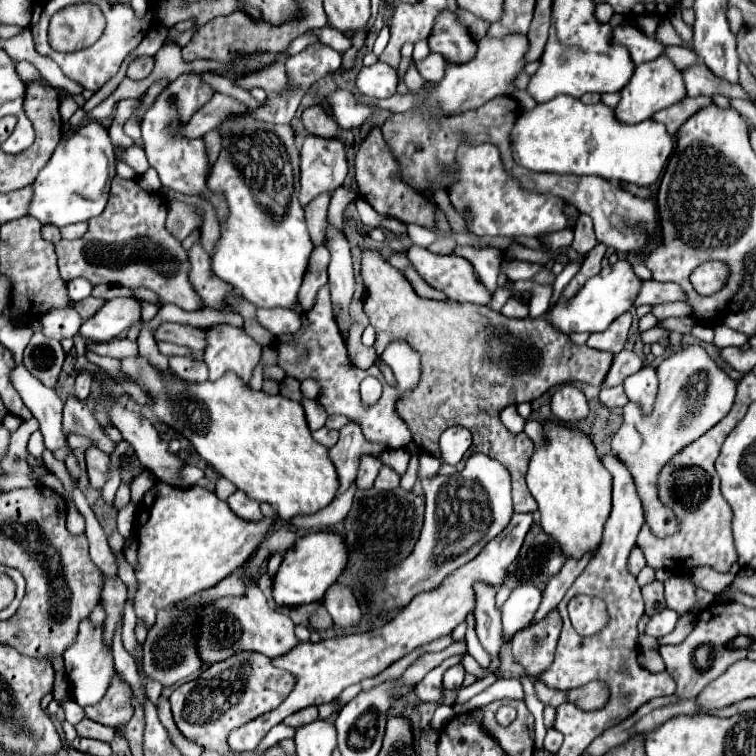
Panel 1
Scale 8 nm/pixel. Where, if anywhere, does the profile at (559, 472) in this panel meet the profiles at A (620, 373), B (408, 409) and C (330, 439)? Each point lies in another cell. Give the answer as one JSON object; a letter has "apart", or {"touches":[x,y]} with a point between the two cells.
{"A":"apart","B":{"touches":[526,483]},"C":"apart"}

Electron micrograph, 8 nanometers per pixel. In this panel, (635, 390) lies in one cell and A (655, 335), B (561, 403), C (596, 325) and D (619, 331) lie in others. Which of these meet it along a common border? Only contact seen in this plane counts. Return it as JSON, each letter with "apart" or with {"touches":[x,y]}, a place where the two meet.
{"A":"apart","B":"apart","C":"apart","D":"apart"}

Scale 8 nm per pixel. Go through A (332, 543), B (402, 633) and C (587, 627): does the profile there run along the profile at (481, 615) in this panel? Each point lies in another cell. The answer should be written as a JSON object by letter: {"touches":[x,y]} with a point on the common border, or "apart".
{"A":"apart","B":{"touches":[475,592]},"C":"apart"}

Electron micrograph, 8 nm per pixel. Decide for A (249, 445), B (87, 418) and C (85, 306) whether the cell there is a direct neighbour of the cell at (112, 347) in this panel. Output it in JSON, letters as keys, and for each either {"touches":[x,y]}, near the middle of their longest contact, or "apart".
{"A":{"touches":[128,355]},"B":"apart","C":"apart"}

